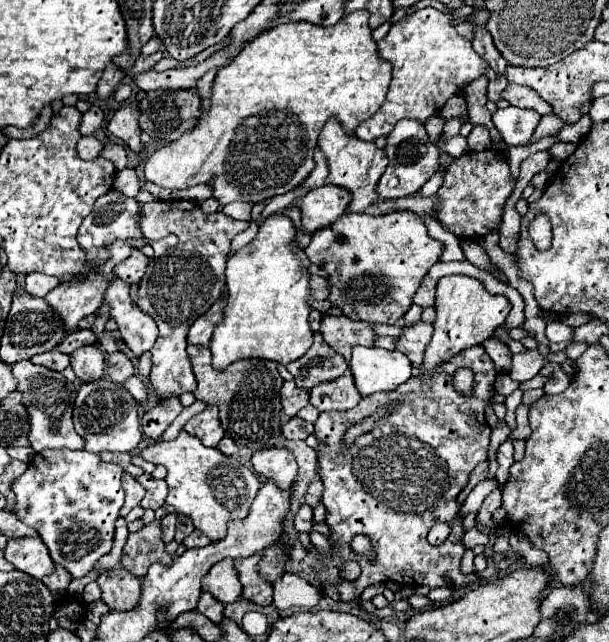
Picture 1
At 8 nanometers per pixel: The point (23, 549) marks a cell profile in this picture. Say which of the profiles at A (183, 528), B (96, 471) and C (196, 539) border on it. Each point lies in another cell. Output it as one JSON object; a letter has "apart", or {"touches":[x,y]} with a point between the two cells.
{"A":"apart","B":{"touches":[47,549]},"C":"apart"}

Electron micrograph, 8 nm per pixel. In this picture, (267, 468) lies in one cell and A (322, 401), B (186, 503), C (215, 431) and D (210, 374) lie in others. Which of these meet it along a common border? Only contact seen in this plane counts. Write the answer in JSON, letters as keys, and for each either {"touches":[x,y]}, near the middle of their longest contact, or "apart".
{"A":"apart","B":{"touches":[254,472]},"C":"apart","D":{"touches":[266,448]}}

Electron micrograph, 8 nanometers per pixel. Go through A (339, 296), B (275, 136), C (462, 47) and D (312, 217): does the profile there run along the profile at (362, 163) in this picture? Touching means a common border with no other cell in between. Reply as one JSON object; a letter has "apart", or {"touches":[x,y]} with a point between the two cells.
{"A":{"touches":[382,214]},"B":{"touches":[339,124]},"C":{"touches":[363,140]},"D":{"touches":[345,190]}}

